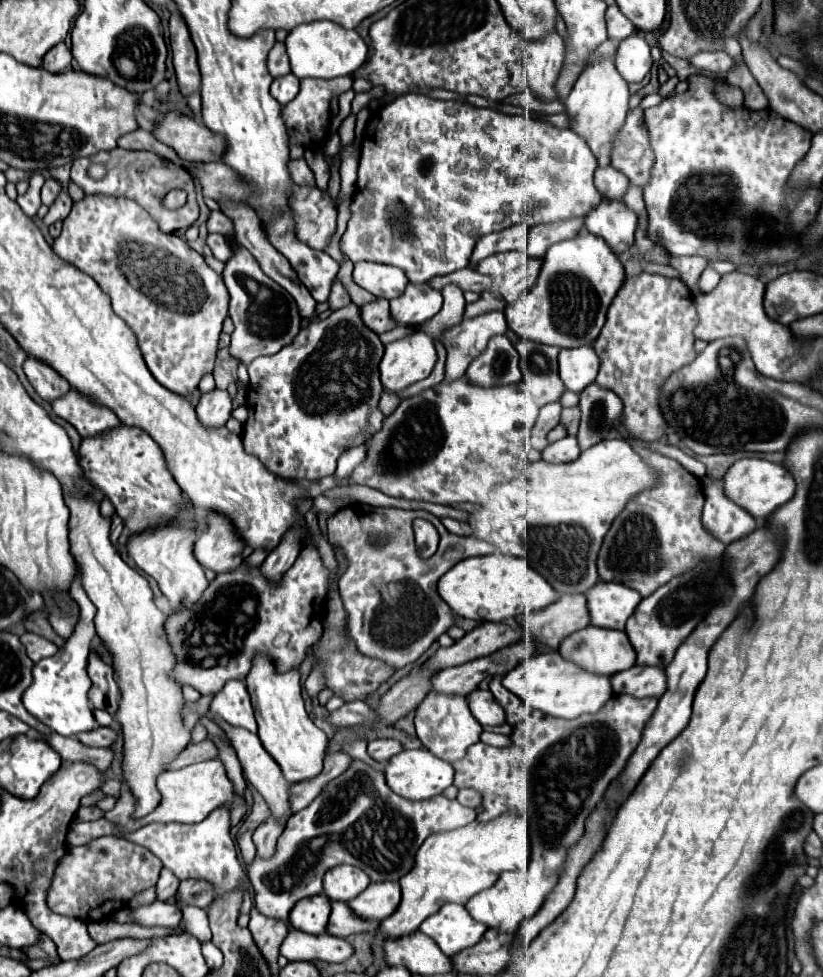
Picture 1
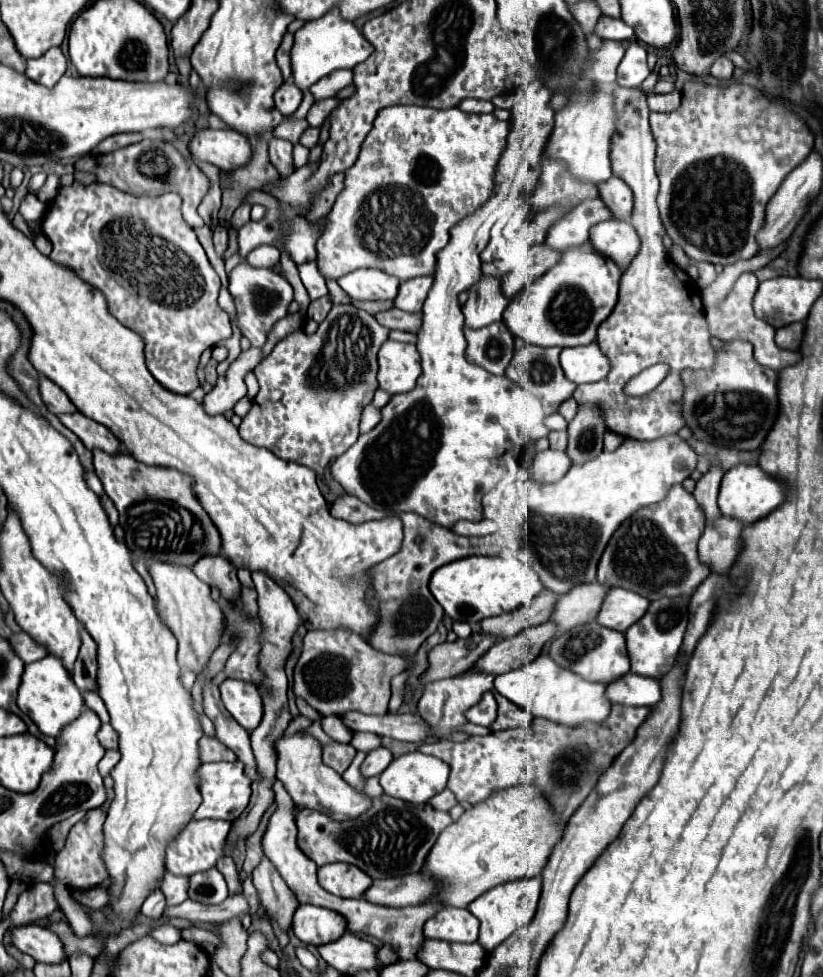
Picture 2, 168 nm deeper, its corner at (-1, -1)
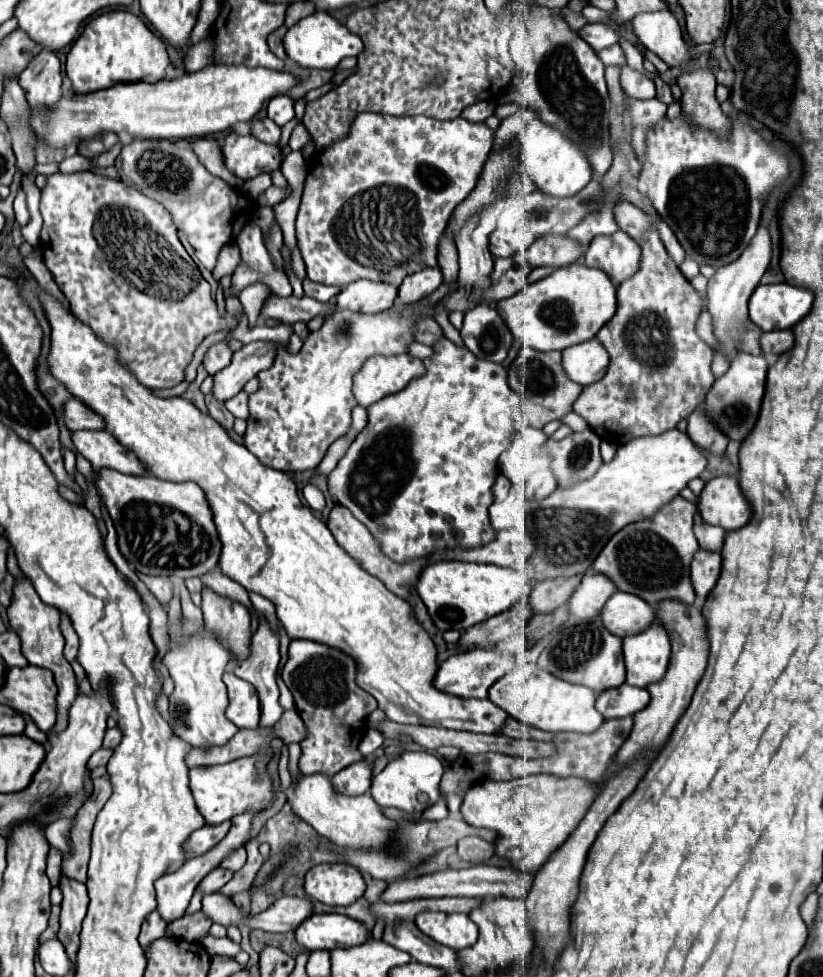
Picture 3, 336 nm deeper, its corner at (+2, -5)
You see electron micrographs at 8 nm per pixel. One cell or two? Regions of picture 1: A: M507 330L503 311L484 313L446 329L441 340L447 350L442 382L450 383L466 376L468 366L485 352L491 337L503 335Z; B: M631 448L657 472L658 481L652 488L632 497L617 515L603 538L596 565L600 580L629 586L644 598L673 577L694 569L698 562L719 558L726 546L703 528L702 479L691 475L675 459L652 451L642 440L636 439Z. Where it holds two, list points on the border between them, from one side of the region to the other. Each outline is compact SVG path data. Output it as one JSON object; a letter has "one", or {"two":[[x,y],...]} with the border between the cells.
{"A":"one","B":"one"}

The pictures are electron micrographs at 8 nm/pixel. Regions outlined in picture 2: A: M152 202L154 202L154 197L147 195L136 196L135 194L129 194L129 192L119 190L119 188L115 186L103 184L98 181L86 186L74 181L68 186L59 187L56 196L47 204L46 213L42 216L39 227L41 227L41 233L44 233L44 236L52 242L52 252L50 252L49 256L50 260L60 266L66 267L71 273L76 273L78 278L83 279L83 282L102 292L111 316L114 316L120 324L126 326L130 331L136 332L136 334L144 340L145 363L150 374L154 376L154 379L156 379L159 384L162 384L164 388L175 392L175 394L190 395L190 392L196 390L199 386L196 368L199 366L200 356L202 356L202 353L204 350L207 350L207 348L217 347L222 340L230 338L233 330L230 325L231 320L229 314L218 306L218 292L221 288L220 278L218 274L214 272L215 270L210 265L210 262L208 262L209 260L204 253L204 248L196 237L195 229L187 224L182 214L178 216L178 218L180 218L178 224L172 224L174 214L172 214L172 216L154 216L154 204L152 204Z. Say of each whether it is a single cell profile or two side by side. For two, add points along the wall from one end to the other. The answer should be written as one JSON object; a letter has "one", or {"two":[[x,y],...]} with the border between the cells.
{"A":"one"}

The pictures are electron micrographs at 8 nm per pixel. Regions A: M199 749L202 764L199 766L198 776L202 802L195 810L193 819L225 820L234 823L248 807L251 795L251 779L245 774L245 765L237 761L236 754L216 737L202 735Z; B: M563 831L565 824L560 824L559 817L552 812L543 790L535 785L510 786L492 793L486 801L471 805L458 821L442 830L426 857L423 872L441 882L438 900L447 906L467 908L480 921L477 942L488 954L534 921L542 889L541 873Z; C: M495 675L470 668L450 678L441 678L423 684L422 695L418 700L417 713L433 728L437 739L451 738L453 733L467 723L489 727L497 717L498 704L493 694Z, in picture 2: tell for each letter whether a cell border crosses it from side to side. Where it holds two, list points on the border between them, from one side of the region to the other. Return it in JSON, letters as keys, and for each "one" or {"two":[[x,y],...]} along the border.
{"A":{"two":[[236,761],[223,760],[202,763]]},"B":{"two":[[540,875],[521,877],[493,885],[478,895],[467,907]]},"C":{"two":[[492,691],[488,690],[463,714],[467,722]]}}

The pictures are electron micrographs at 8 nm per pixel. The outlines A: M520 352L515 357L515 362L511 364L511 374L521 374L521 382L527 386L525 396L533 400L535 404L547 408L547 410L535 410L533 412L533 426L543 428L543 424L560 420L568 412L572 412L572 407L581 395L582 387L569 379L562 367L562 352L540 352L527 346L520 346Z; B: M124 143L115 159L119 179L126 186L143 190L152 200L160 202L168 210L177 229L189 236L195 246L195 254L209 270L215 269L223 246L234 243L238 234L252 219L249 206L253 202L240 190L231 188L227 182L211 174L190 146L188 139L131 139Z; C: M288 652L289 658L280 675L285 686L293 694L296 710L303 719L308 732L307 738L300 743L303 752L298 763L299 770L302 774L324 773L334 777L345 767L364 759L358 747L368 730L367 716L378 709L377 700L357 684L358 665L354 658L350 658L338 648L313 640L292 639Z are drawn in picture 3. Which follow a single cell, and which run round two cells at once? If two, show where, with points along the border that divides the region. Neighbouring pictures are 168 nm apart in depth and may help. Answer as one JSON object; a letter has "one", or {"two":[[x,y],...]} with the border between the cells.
{"A":"one","B":"one","C":"one"}

